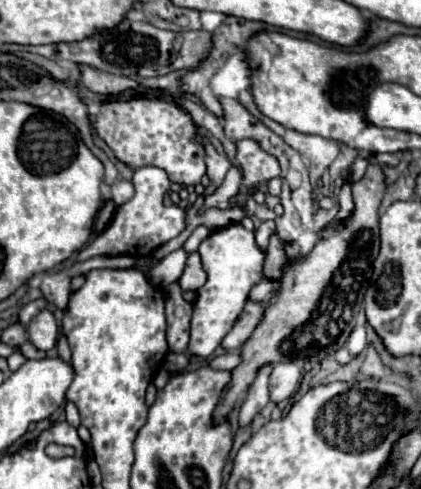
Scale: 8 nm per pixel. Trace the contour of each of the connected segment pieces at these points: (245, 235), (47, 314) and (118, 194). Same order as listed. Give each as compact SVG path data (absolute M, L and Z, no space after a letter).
M240 222L214 230L200 244L198 252L202 258L202 268L208 278L206 284L196 290L198 298L194 302L188 352L198 356L210 356L220 346L224 336L232 330L232 326L238 322L252 286L262 280L264 252L256 248L254 232L246 230Z
M46 308L46 310L40 310L40 314L30 322L28 326L28 336L30 336L30 342L38 348L38 350L52 350L56 346L56 340L58 340L58 324L56 324L56 318L54 314Z
M116 180L116 182L112 184L112 198L114 198L114 202L116 202L118 206L124 204L124 202L128 202L132 196L134 196L134 186L132 186L132 182Z

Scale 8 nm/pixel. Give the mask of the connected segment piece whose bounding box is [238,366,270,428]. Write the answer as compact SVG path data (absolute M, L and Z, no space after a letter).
M262 366L262 370L258 372L256 380L252 382L252 386L248 390L248 396L246 396L246 400L240 408L240 418L238 418L240 428L248 426L256 418L256 414L270 402L268 376L270 376L270 366Z

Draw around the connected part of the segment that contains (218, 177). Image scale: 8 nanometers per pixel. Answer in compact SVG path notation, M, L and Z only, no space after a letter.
M204 138L204 146L206 146L206 166L208 166L206 174L210 176L210 182L212 182L206 188L206 192L214 192L220 186L220 182L224 180L224 176L226 176L226 172L230 168L230 160L226 156L220 156L206 138Z

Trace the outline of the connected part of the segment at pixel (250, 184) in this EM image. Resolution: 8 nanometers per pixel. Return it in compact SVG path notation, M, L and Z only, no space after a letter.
M240 140L236 142L236 148L238 148L238 164L242 168L242 186L232 204L244 206L242 192L256 188L260 182L276 178L280 174L280 166L276 158L260 150L260 146L254 140Z

